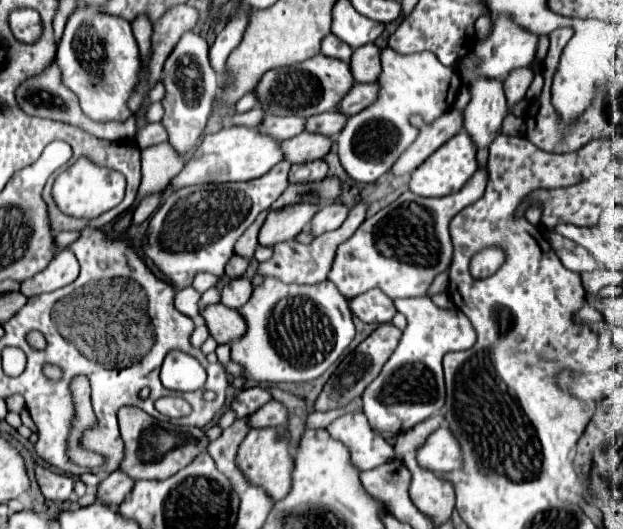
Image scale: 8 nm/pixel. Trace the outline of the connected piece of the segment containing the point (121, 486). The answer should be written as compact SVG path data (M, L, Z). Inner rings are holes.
M116 470L100 482L98 498L110 506L120 506L126 500L126 496L132 492L134 482L136 482L134 478L130 478L122 470Z

